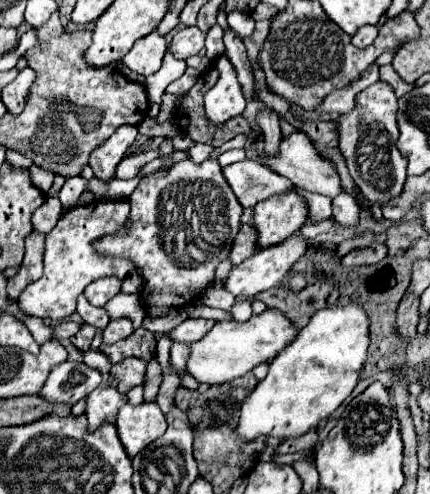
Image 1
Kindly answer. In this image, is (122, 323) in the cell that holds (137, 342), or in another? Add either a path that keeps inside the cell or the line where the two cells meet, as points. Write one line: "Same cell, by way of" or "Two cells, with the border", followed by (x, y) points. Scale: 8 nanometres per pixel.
Two cells, with the border (103, 343), (114, 344), (119, 342), (119, 340), (124, 340), (133, 334), (134, 329)

